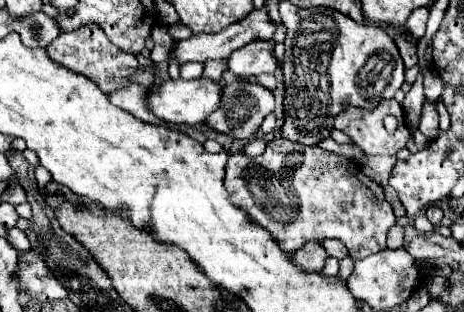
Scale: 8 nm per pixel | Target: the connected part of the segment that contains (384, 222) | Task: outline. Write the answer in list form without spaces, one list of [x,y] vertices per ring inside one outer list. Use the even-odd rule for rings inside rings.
[[[283,137],[269,141],[267,149],[257,157],[249,157],[245,151],[229,153],[225,185],[231,193],[231,201],[241,209],[247,209],[247,213],[251,213],[251,217],[279,241],[281,249],[287,251],[297,251],[307,241],[333,237],[349,249],[349,257],[353,261],[359,261],[379,249],[385,249],[387,229],[397,221],[391,203],[383,195],[383,187],[373,183],[351,159],[321,149],[319,145],[301,145]]]

